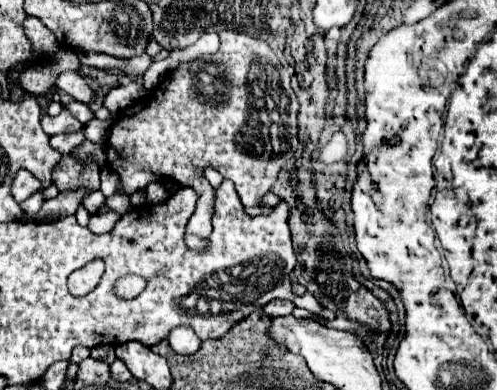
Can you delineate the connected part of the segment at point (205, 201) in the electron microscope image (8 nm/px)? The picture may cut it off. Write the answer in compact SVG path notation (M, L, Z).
M222 31L220 33L220 49L216 51L216 55L206 55L210 57L210 63L202 63L202 61L194 61L194 63L188 63L188 65L180 65L176 69L172 69L170 75L166 75L158 87L152 91L150 97L146 99L140 99L136 101L134 105L126 107L124 111L118 113L118 121L114 121L114 125L110 127L110 135L108 135L108 141L106 141L106 157L108 157L108 165L110 169L118 175L118 187L116 187L116 193L126 193L126 195L132 195L140 189L146 189L152 181L160 181L162 177L170 177L174 179L176 183L184 185L184 187L194 187L198 191L199 198L197 201L196 209L193 215L190 217L185 232L186 234L192 234L199 238L207 238L212 232L211 217L213 214L214 204L214 188L204 179L204 169L206 167L212 167L216 171L222 173L222 177L226 179L232 179L234 185L236 185L236 191L238 191L238 197L242 201L244 207L256 207L262 197L270 191L270 187L276 183L276 177L282 169L282 165L290 159L290 155L294 155L294 149L298 147L298 127L296 127L296 121L298 121L298 101L294 97L294 91L290 87L290 75L288 71L280 65L278 57L274 55L274 51L266 45L266 41L262 39L256 39L256 37L250 37L246 33L236 33L236 31Z

